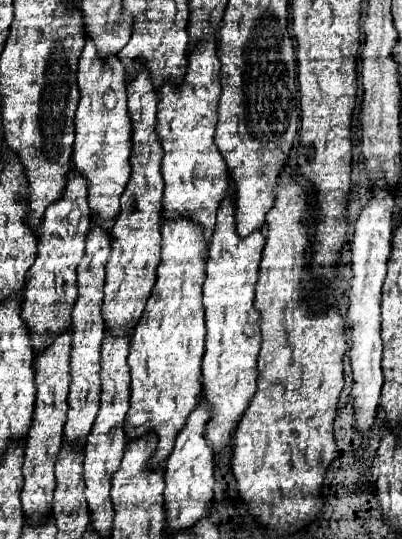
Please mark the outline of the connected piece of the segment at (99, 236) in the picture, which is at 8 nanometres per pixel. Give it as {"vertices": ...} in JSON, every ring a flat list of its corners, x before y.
{"vertices":[[92,224,86,236,86,254,78,266,78,300,72,310,72,352,70,352,70,370,72,384,68,396,68,422,64,426,64,440,72,444,86,444,86,436,96,420,100,404,100,346,104,340,104,320,100,314,104,298,104,268,110,256,110,234,104,232,98,224]]}

